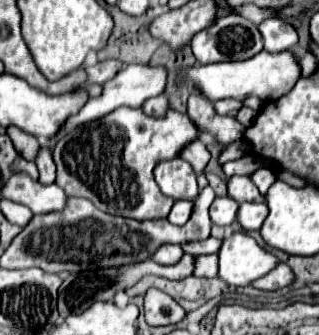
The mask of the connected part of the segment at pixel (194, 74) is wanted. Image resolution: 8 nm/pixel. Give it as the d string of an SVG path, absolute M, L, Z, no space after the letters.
M261 51L255 57L239 63L211 63L211 65L201 65L201 67L189 67L179 73L181 77L189 79L195 87L203 91L205 97L211 101L219 99L247 99L247 97L259 97L261 101L275 101L291 91L291 87L297 83L301 77L301 67L299 67L299 57L291 51L281 51L281 53L269 53Z

